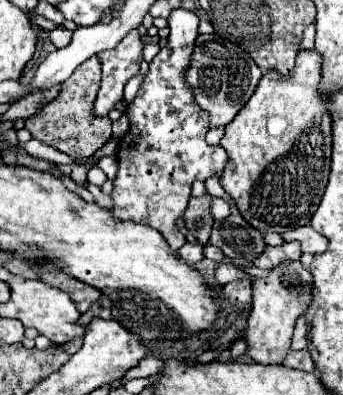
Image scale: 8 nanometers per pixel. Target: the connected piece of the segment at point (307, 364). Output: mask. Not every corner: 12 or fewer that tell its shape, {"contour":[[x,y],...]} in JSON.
{"contour":[[308,348],[292,350],[284,356],[284,364],[308,372],[316,370]]}

